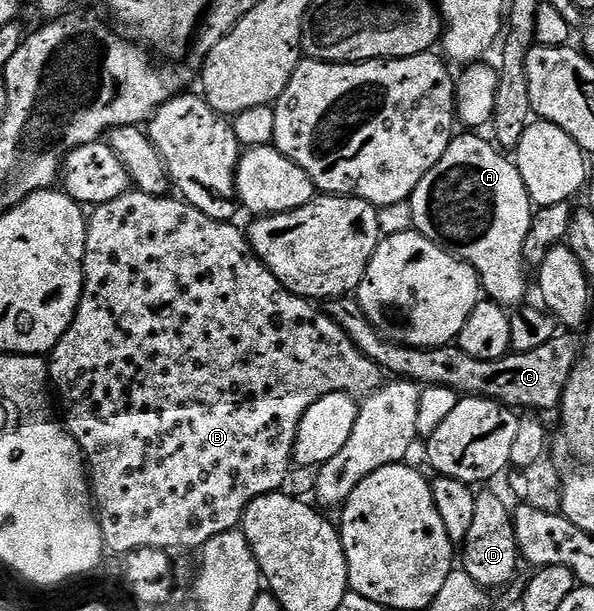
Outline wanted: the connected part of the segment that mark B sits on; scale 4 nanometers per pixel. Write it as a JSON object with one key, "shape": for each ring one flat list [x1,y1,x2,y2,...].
{"shape":[[138,191,121,195,121,199,113,199,113,203,96,205,95,214,88,220,83,294,69,331,61,335,49,354,49,381,54,388,55,385,59,388,65,428,83,452,103,543,110,552,112,549,126,555,138,549,199,551,213,535,240,528,245,507,249,507,253,499,278,493,286,486,283,484,287,481,287,472,293,469,299,424,313,403,330,393,350,393,356,399,370,397,385,384,383,368,366,357,316,302,289,292,262,259,255,256,248,234,237,226,229,221,209,219,209,215,197,211,197,207,178,196,154,197]]}

